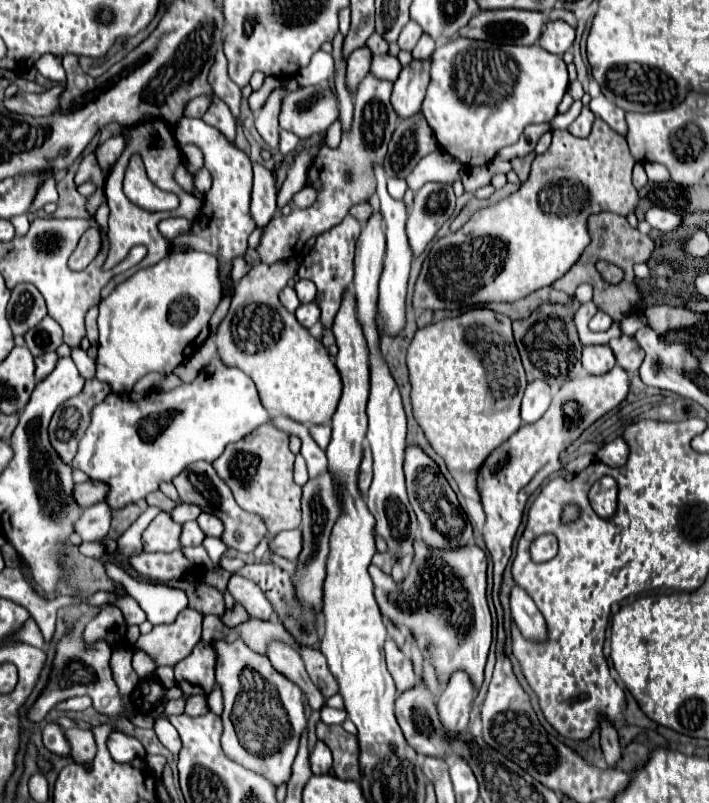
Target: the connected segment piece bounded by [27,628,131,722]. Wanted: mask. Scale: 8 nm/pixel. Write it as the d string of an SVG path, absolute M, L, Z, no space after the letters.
M77 628L67 630L61 636L61 640L57 642L47 686L37 696L35 704L27 710L27 718L31 722L39 722L45 718L45 714L57 702L73 698L73 696L89 696L93 700L95 710L105 716L123 716L125 706L131 706L131 702L127 696L121 696L117 692L117 686L115 686L115 680L113 680L111 668L109 668L109 658L111 658L111 646L105 640L95 640L95 642L87 644L81 630L77 630Z

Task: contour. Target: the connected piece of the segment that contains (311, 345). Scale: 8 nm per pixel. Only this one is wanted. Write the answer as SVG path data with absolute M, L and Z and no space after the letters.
M295 258L281 260L277 264L263 264L263 262L255 264L251 272L239 284L235 284L235 294L229 312L217 330L217 338L215 338L217 352L225 366L243 370L255 382L261 404L269 412L285 414L287 418L301 422L305 426L313 426L313 424L329 426L337 400L341 398L341 378L337 376L337 368L333 368L327 348L317 338L313 338L307 328L301 328L301 324L297 324L297 318L291 312L287 312L277 300L279 290L285 288L287 282L295 276L297 276Z

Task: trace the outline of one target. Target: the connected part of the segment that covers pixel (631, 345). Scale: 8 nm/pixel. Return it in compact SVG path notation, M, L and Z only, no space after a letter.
M619 336L619 338L611 340L609 346L617 358L617 364L625 372L629 372L629 374L637 372L637 368L641 366L641 348L633 336Z

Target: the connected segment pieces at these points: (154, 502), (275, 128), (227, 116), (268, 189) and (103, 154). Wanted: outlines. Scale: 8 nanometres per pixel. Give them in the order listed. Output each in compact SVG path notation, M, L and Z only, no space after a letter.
M157 490L157 492L153 492L153 494L149 494L149 496L147 496L147 504L149 504L149 506L159 506L161 510L171 512L171 510L175 508L175 504L177 504L177 502L169 500L163 492L159 492L159 490Z
M275 88L263 108L255 116L255 126L261 134L261 138L271 146L279 146L279 112L281 112L281 100L283 100L283 90Z
M217 96L213 98L213 104L211 104L209 112L203 116L203 120L205 120L205 124L217 128L217 130L219 130L219 132L233 144L233 140L235 140L235 132L237 132L235 118L233 118L233 114L229 112L229 108L227 108L223 102L219 102Z
M253 164L253 200L251 200L251 214L259 228L267 226L275 214L277 202L277 176L273 170L265 168L263 164Z
M111 136L109 140L101 142L97 148L97 160L99 160L101 168L109 170L115 164L115 160L119 158L119 154L123 152L123 148L125 148L123 136Z

